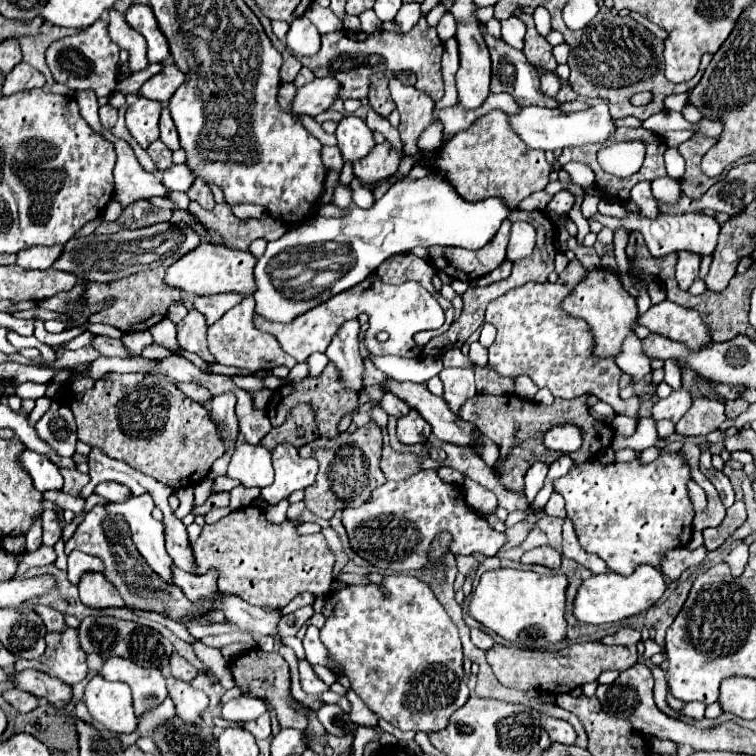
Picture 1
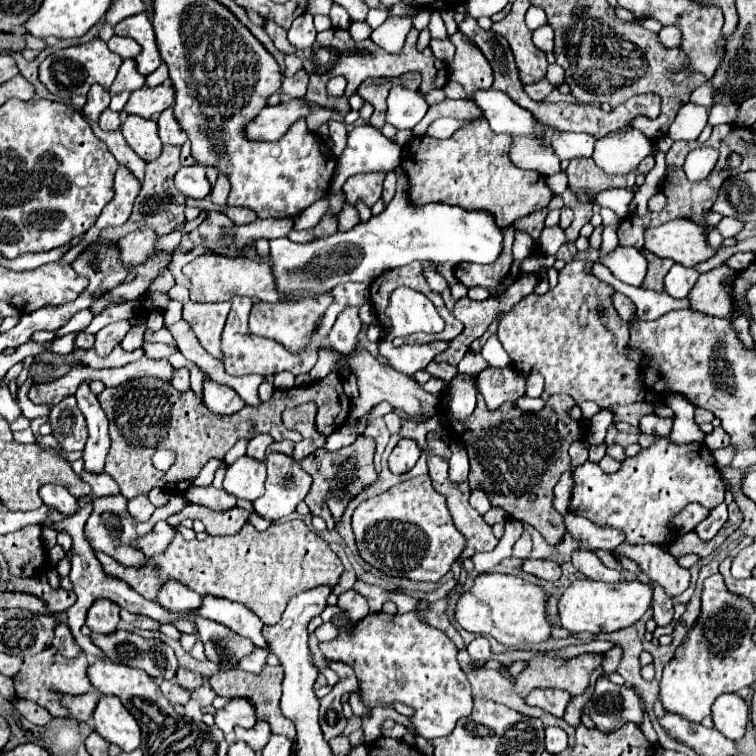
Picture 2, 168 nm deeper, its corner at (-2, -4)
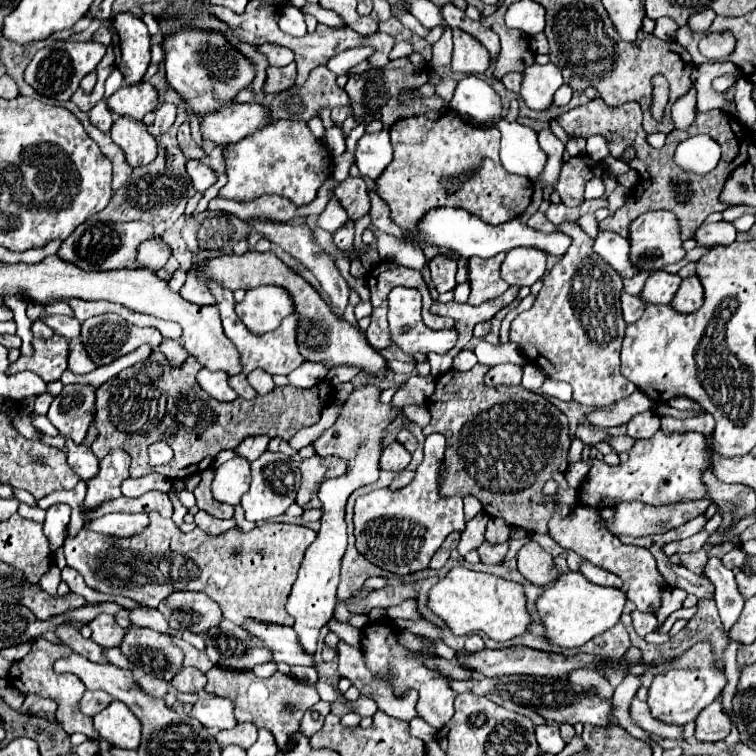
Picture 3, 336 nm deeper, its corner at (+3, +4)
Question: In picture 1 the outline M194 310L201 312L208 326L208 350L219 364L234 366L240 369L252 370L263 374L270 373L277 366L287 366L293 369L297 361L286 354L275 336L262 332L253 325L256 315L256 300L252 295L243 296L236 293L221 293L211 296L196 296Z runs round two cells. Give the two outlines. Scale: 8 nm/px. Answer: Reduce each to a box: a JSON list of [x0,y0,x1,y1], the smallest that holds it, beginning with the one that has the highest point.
[[194,293,243,327],[208,296,298,374]]

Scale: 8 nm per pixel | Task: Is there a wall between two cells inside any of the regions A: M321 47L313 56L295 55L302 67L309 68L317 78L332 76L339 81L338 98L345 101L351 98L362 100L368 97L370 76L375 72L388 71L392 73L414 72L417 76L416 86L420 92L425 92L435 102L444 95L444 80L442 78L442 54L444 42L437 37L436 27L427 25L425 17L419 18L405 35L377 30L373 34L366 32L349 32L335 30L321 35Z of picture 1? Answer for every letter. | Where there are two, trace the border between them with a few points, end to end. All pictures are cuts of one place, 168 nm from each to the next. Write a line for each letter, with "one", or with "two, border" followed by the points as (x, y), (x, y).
A: one

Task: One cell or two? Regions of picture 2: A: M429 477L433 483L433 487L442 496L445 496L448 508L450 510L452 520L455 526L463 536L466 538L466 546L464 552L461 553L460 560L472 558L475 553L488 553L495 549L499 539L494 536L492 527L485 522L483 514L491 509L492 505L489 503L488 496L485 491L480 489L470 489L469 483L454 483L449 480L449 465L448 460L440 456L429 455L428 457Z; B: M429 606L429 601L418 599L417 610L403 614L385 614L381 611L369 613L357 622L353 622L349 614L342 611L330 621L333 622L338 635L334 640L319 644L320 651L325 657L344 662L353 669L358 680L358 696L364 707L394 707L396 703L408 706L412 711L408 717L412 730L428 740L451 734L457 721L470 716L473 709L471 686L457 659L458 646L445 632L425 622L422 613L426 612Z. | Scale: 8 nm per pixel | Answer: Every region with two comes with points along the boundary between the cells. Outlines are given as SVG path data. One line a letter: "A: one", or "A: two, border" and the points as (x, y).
A: two, border (470, 489), (467, 501), (482, 515)
B: one

